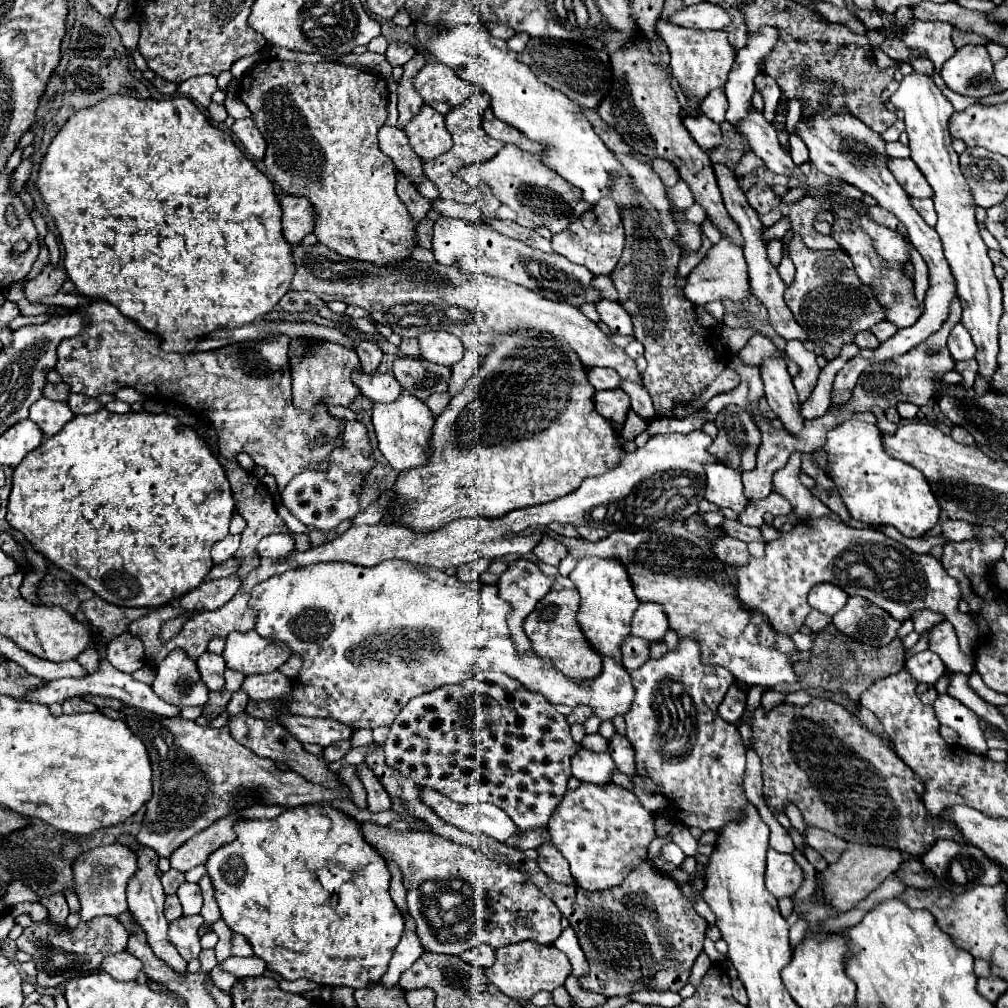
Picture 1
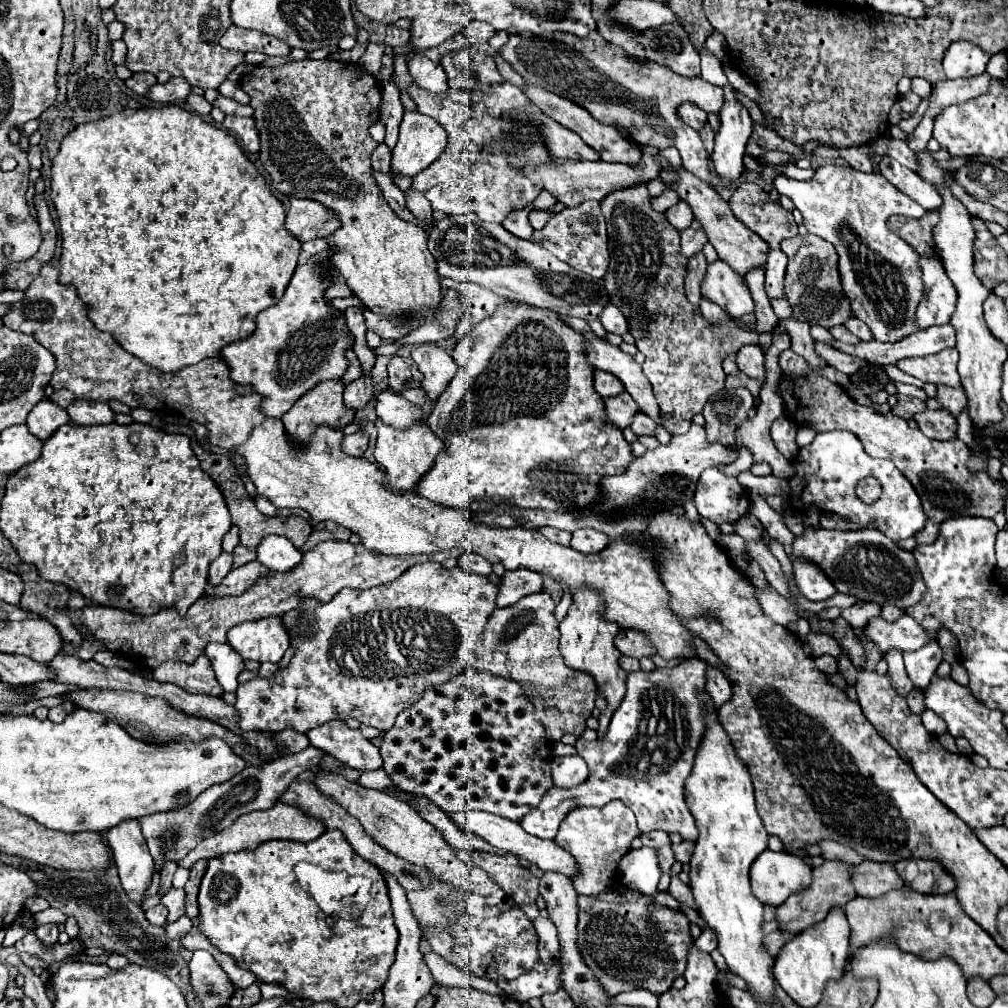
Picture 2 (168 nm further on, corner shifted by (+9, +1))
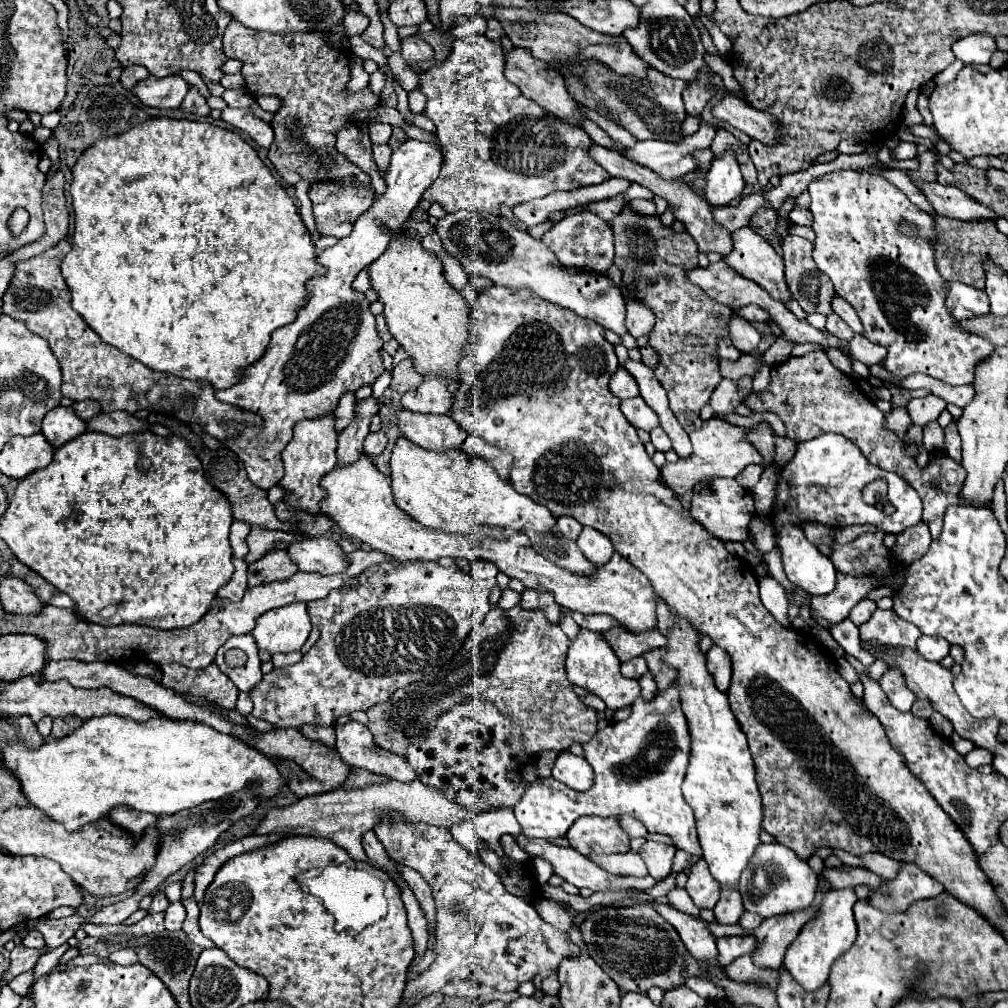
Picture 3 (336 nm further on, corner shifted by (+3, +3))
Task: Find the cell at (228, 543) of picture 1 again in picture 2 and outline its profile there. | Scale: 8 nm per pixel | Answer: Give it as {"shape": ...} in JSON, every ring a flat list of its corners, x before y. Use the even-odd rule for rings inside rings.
{"shape":[[222,551,222,553,218,555,218,559,214,559,214,561,210,563,210,575,208,575,210,585,218,585,220,579,226,577,230,569,232,569,232,555]]}

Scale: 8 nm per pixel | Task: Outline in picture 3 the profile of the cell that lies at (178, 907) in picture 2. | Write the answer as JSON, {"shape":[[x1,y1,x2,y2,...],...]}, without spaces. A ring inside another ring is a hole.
{"shape":[[180,901,170,903,168,909,166,909,166,913,164,913,164,927,166,927,166,931,178,931,178,929,182,929,184,917,186,917,184,905]]}

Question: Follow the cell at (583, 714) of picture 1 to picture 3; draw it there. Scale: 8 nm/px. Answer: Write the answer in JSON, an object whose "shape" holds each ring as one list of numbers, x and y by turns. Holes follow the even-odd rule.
{"shape":[[518,605,512,609,492,607,484,621,470,631,460,653,444,669,428,673,420,681,392,693,388,701,368,709,368,729,374,735,376,745,402,757,406,755,408,743,416,741,422,731,432,729,436,719,444,715,452,705,464,703,470,697,480,697,482,701,492,701,496,707,500,707,500,711,504,713,504,721,508,721,512,729,520,733,520,747,528,755,536,755,540,751,566,751,572,743,584,745,596,735,598,717,594,709,580,703,580,699,572,691,572,683,566,679,564,661,568,645,570,639,564,635,564,631,558,625,550,625,542,611,526,611]]}

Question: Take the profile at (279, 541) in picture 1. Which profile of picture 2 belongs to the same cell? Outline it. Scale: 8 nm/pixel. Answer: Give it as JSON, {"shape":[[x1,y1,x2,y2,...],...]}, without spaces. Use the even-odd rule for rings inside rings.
{"shape":[[266,535,256,547,256,561,272,571,290,571,300,563,300,559,302,553,286,537,280,535]]}

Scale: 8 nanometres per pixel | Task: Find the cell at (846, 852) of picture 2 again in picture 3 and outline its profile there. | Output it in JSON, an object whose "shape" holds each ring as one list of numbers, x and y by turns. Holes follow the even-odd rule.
{"shape":[[866,853,862,855,862,861,866,863,866,867,880,875,880,877,886,877,886,879,892,879,896,877,896,873,900,871,900,863,898,861,892,861,890,857,884,857,880,853]]}

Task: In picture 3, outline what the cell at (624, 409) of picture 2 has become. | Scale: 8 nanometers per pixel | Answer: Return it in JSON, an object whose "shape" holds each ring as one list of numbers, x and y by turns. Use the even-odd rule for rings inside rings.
{"shape":[[634,397,634,399,626,399,620,405,624,417,628,419,630,425,634,425,636,429,644,429,644,431,652,431,654,427,658,427,658,417,656,413,652,413,652,409,648,405,644,405,642,397]]}

